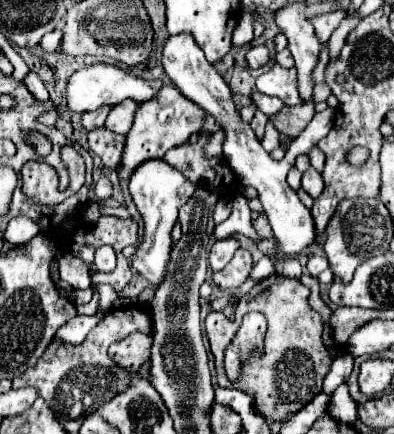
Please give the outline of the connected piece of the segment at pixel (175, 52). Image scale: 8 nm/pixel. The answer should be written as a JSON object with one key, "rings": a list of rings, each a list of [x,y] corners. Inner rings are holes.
{"rings":[[[174,35],[174,37],[170,37],[170,39],[166,41],[164,53],[162,53],[162,65],[164,65],[164,71],[166,71],[166,75],[170,77],[170,81],[180,89],[180,93],[182,93],[186,99],[190,99],[192,103],[196,103],[202,111],[206,111],[208,115],[212,115],[212,117],[216,119],[216,123],[218,123],[220,129],[224,131],[224,145],[222,145],[222,149],[224,149],[224,159],[226,159],[228,167],[232,169],[232,173],[236,175],[236,179],[238,179],[242,185],[250,185],[250,187],[254,187],[254,189],[258,191],[258,199],[260,199],[260,203],[262,203],[262,207],[264,207],[264,211],[266,211],[266,215],[268,215],[268,219],[270,219],[274,237],[278,239],[278,253],[276,253],[276,257],[262,257],[262,259],[252,267],[252,271],[250,271],[250,279],[252,279],[254,283],[260,283],[260,281],[264,281],[266,277],[270,277],[275,273],[275,266],[272,259],[278,259],[278,257],[294,257],[294,255],[298,255],[302,249],[306,249],[308,245],[312,245],[312,243],[316,241],[310,209],[306,209],[306,207],[300,203],[298,195],[290,189],[290,185],[286,183],[286,175],[288,175],[288,169],[294,167],[294,159],[296,159],[300,153],[306,153],[312,145],[316,145],[322,137],[328,135],[328,131],[334,127],[334,113],[336,113],[336,111],[328,107],[328,109],[316,113],[314,119],[308,123],[308,127],[294,139],[294,143],[290,145],[290,151],[286,153],[286,157],[284,157],[282,161],[274,161],[274,159],[264,151],[264,147],[260,145],[260,139],[254,135],[250,123],[242,121],[242,117],[240,117],[240,113],[238,113],[238,109],[236,109],[236,105],[234,105],[234,101],[232,101],[232,91],[230,91],[230,87],[224,83],[222,75],[204,59],[204,53],[200,51],[200,47],[196,47],[196,41],[194,41],[190,35]]]}

